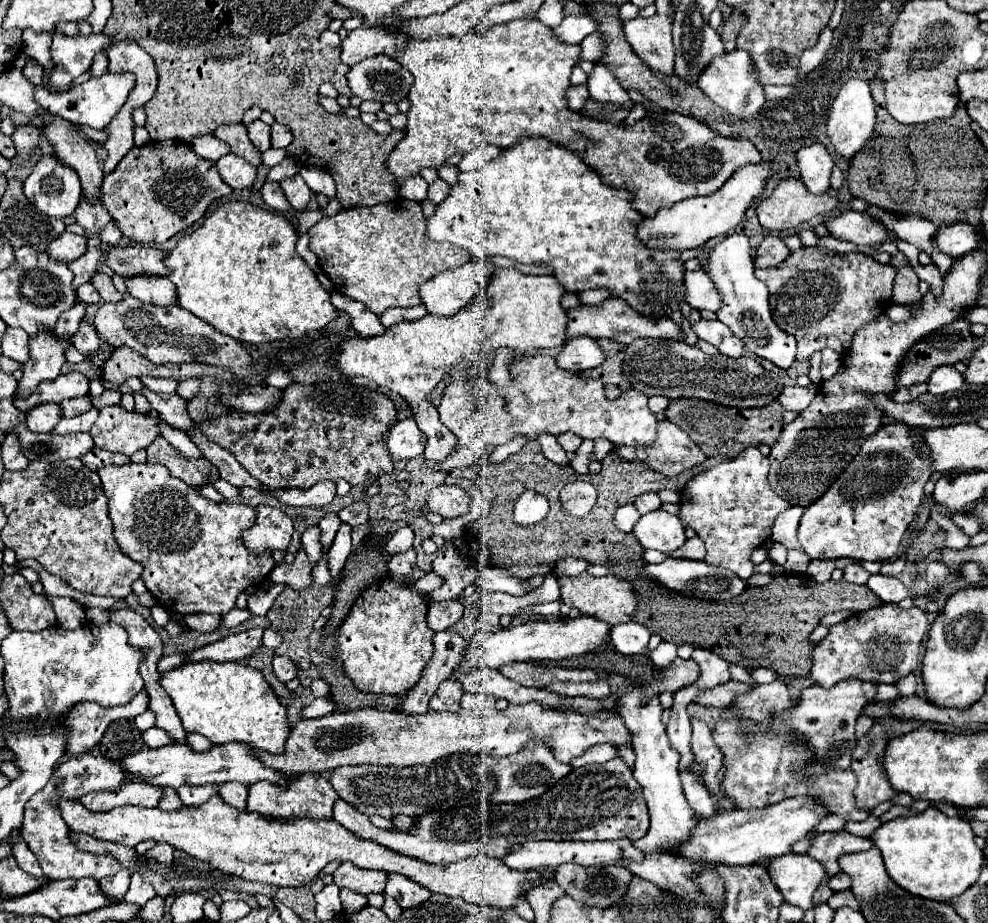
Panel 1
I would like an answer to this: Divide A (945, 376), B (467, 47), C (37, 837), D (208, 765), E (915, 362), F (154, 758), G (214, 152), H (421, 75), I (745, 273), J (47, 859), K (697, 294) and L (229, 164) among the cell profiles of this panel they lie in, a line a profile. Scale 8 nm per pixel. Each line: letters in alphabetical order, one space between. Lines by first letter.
A
B H
C J
D F
E
G
I
K
L

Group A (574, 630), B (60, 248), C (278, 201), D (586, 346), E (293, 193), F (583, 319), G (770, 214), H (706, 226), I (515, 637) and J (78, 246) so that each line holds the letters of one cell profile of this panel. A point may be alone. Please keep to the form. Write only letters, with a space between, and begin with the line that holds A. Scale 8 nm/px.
A I
B J
C
D
E
F
G
H

